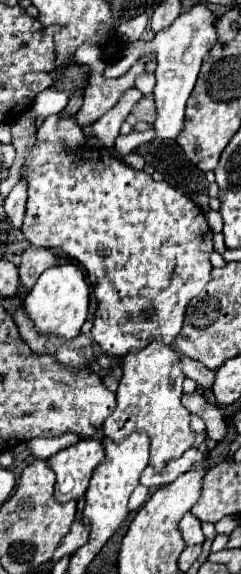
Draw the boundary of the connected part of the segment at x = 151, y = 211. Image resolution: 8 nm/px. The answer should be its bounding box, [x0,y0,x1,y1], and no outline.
[22,143,214,387]

